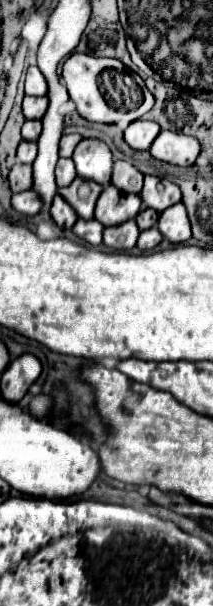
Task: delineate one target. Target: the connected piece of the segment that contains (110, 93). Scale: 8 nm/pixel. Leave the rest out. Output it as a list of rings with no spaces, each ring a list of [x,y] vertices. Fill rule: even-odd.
[[[71,54],[65,64],[63,64],[63,80],[67,84],[69,96],[77,106],[77,112],[89,120],[89,122],[101,122],[101,124],[115,124],[121,118],[125,118],[125,124],[131,124],[133,120],[139,120],[143,114],[147,114],[153,104],[155,98],[149,90],[141,88],[137,82],[141,82],[141,78],[137,78],[127,66],[115,62],[113,58],[97,58],[97,56],[89,56],[89,54]],[[105,60],[105,64],[103,64]],[[125,70],[125,90],[119,90],[121,86],[117,86],[115,82],[115,72],[123,72]],[[105,80],[113,80],[113,82],[105,82]]]

